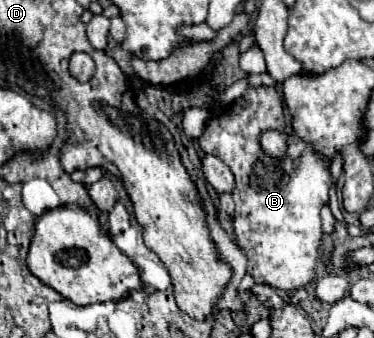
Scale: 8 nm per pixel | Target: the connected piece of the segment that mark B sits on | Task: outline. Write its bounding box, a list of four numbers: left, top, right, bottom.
[199,86,329,290]

